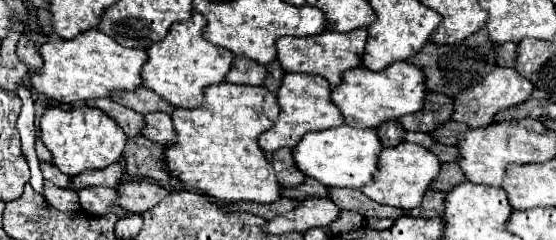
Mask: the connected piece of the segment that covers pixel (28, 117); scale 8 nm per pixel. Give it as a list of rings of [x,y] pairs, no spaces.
[[[20,84],[18,88],[18,96],[22,100],[22,112],[20,112],[20,118],[18,118],[18,132],[22,136],[22,150],[26,154],[26,160],[28,160],[28,166],[30,166],[30,172],[32,172],[32,178],[30,178],[30,184],[42,192],[42,170],[40,170],[40,160],[36,156],[36,150],[34,150],[34,144],[36,144],[36,128],[34,128],[34,100],[30,98],[30,90],[24,84]]]

